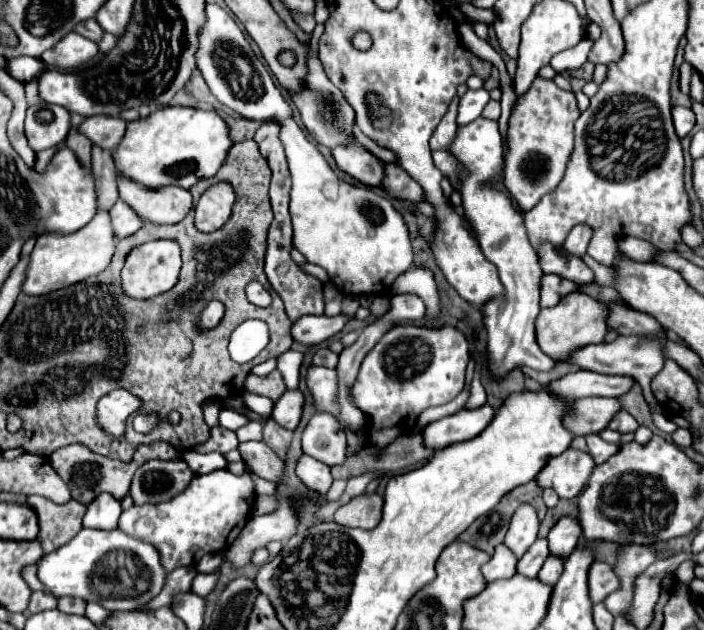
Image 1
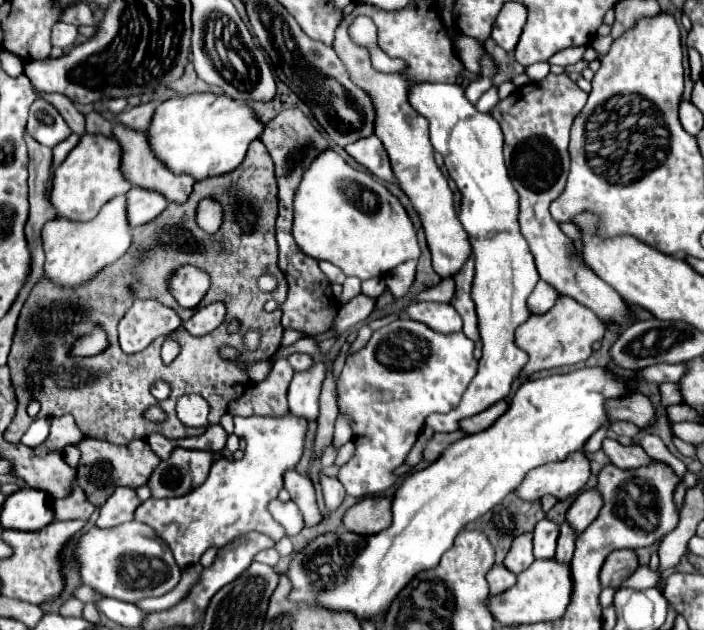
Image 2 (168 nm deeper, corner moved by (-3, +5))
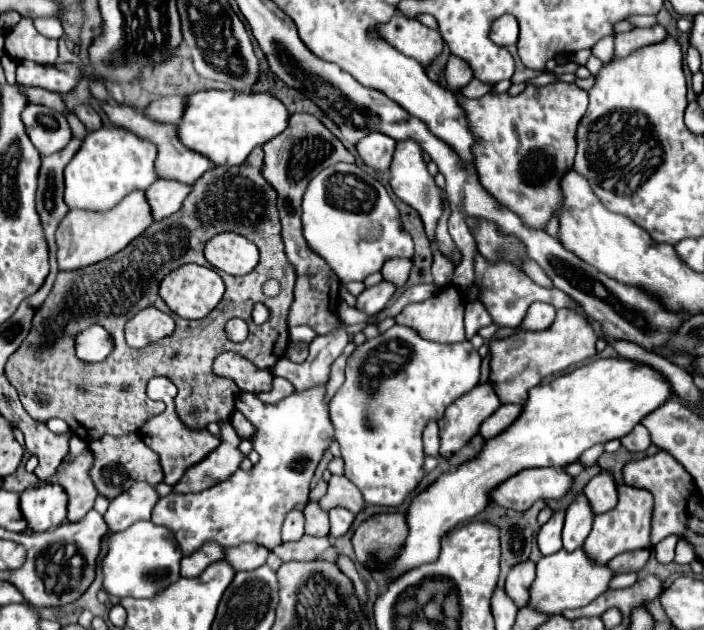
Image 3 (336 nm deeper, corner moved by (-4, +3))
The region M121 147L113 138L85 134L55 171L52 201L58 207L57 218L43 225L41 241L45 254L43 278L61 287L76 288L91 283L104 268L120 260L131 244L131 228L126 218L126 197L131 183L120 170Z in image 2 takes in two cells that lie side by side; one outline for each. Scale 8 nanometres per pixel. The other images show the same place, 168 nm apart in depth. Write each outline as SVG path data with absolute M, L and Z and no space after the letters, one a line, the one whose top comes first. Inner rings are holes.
M85 134L55 171L52 201L58 207L57 218L82 223L91 221L110 199L126 194L131 183L120 170L121 147L113 138Z
M125 194L110 199L91 221L82 223L54 218L43 225L41 241L45 254L43 278L61 287L76 288L91 283L104 268L120 260L131 244L131 228L126 218Z

